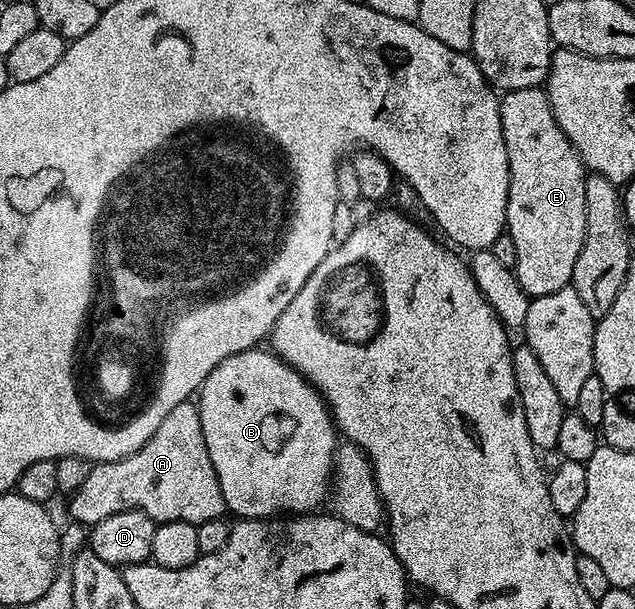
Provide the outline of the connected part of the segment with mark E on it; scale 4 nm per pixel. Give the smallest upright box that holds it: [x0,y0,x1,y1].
[499,88,589,298]

